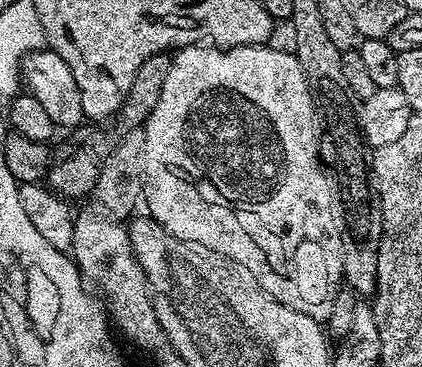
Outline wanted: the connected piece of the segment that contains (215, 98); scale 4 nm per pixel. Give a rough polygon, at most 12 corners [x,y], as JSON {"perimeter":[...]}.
{"perimeter":[[184,45],[149,216],[324,323],[343,288],[293,52]]}

